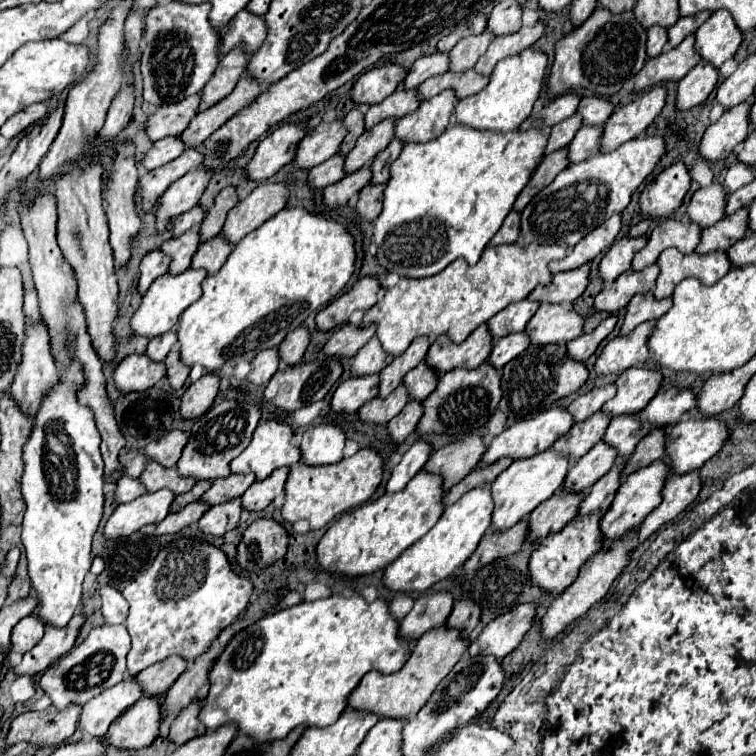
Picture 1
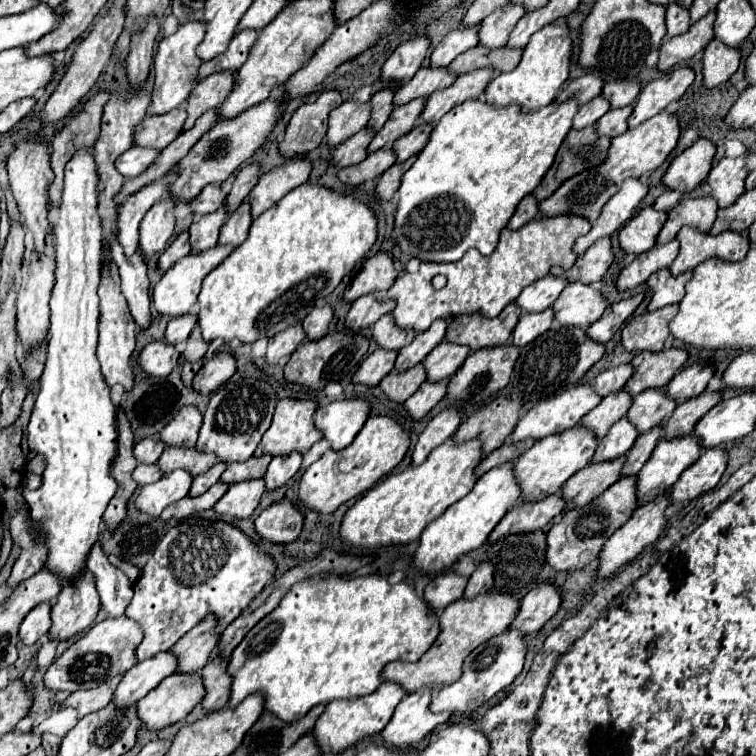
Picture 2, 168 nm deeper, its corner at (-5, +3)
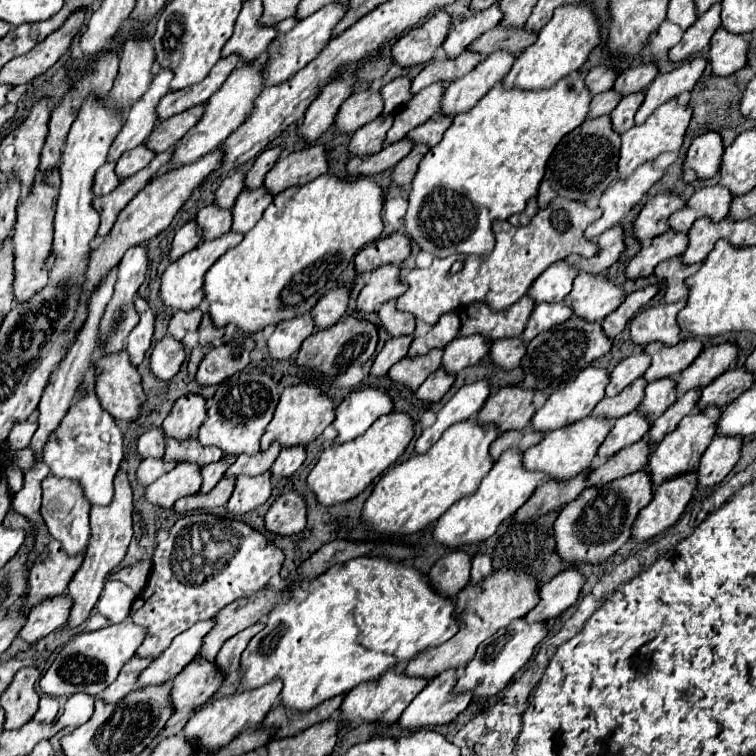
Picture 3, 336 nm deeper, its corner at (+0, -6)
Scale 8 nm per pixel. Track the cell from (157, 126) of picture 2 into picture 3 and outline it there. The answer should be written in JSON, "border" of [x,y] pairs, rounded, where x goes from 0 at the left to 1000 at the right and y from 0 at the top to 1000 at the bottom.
{"border":[[[189,188],[189,190],[184,190],[181,196],[168,198],[165,204],[160,204],[160,209],[155,212],[155,222],[152,222],[152,225],[157,228],[160,235],[171,235],[173,230],[179,230],[179,228],[184,228],[187,222],[192,222],[202,209],[205,209],[205,201],[197,198],[197,196],[192,193],[192,188]]]}

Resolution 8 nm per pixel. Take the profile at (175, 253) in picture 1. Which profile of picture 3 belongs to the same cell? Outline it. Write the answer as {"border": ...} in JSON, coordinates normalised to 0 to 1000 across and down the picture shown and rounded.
{"border":[[[282,270],[266,275],[261,280],[261,299],[269,304],[266,317],[284,317],[300,310],[306,302],[306,291],[308,291],[306,278],[292,278],[292,275],[284,275]]]}

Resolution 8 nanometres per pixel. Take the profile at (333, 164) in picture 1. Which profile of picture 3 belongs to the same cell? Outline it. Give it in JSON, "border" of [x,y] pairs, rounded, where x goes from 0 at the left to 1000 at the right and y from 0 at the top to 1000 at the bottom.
{"border":[[[512,153],[512,156],[496,156],[493,161],[475,169],[462,188],[462,209],[491,206],[501,201],[507,196],[507,183],[517,169],[517,164],[520,164],[520,156]]]}

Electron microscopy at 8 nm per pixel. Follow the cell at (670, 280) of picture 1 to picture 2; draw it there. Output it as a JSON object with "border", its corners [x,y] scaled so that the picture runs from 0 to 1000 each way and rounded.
{"border":[[[902,300],[897,308],[899,335],[886,351],[892,364],[899,364],[910,356],[918,356],[937,340],[952,340],[963,345],[979,345],[992,329],[992,316],[984,308],[955,306],[952,311],[939,311],[923,306],[921,300]]]}

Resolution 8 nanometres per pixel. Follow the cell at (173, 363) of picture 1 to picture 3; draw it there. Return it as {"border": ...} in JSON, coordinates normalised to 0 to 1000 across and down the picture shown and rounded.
{"border":[[[269,415],[266,421],[266,429],[263,429],[263,458],[276,458],[282,450],[292,450],[295,447],[295,439],[292,434],[279,434],[279,426],[274,423],[274,415]]]}

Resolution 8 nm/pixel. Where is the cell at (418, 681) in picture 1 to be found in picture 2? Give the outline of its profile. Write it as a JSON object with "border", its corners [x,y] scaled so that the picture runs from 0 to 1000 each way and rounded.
{"border":[[[643,782],[640,787],[632,787],[630,792],[606,792],[595,798],[585,811],[582,811],[582,840],[577,851],[550,874],[550,877],[532,877],[521,874],[511,880],[505,888],[508,901],[521,901],[532,909],[540,911],[540,917],[571,906],[571,909],[587,909],[608,898],[611,893],[611,880],[614,872],[640,848],[646,848],[653,840],[661,840],[669,835],[683,816],[683,808],[688,806],[688,795],[677,792],[675,787],[659,784],[659,782]]]}

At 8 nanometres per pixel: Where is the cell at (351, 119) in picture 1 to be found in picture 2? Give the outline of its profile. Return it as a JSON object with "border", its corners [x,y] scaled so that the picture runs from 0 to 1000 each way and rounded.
{"border":[[[508,115],[508,118],[503,118],[500,123],[492,126],[492,131],[489,131],[489,136],[492,136],[492,155],[487,160],[487,168],[497,171],[497,173],[505,171],[505,165],[513,160],[516,149],[521,147],[519,126],[521,126],[519,115]]]}

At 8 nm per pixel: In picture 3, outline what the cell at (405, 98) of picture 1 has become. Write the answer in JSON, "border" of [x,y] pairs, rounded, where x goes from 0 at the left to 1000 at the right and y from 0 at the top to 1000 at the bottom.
{"border":[[[612,69],[612,74],[604,74],[602,79],[570,79],[544,108],[544,124],[554,124],[560,116],[575,108],[599,108],[618,95],[623,95],[634,85],[636,74],[628,74],[626,69]]]}

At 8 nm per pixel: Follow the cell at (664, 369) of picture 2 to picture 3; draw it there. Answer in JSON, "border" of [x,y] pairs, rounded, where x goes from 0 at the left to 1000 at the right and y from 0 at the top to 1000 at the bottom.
{"border":[[[903,450],[896,458],[877,458],[872,452],[861,452],[853,458],[853,468],[861,474],[861,484],[851,495],[856,505],[866,505],[874,500],[888,500],[903,492],[919,471],[925,471],[930,455],[925,450]]]}

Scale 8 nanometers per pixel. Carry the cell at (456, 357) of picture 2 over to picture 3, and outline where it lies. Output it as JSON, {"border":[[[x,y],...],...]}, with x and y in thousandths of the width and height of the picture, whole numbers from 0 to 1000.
{"border":[[[639,444],[602,447],[586,460],[583,487],[591,495],[607,495],[612,487],[631,481],[644,466],[647,466],[647,455]]]}

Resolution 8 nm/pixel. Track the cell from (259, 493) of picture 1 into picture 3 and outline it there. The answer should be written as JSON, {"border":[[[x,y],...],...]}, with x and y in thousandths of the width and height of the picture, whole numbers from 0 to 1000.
{"border":[[[374,593],[358,616],[361,632],[382,632],[403,608],[403,593]]]}

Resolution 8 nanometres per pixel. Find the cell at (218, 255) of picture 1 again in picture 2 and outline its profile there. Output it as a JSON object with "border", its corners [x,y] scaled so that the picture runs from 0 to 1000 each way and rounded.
{"border":[[[323,266],[312,279],[304,282],[302,292],[296,295],[294,306],[291,306],[291,319],[288,321],[304,321],[310,327],[315,327],[325,313],[328,313],[328,306],[331,306],[331,298],[333,298],[333,282],[331,282],[331,271],[328,266]]]}

